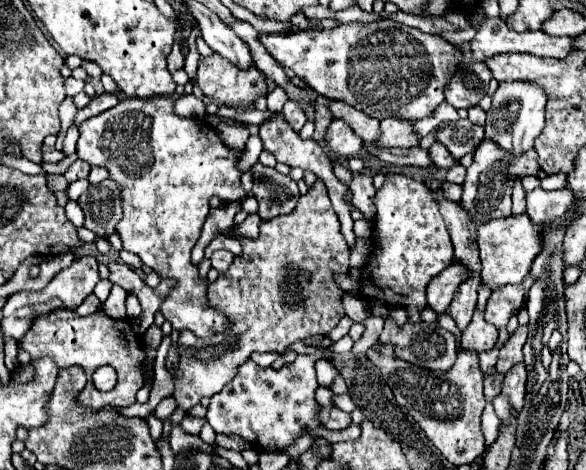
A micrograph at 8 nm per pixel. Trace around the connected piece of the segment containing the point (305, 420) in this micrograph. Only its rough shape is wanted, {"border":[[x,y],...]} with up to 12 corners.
{"border":[[304,354],[280,370],[246,360],[210,398],[216,432],[284,452],[320,426]]}

